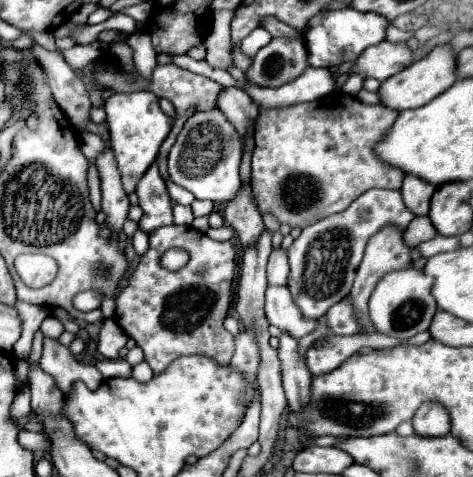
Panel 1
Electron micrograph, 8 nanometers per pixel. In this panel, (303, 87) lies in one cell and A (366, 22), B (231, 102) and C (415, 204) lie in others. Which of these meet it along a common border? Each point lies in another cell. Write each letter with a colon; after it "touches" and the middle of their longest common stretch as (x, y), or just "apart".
A: touches (319, 66)
B: touches (250, 97)
C: apart

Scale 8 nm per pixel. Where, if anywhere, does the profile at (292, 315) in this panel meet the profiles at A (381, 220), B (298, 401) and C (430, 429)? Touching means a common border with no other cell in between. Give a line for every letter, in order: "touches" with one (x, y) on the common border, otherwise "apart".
A: touches (299, 307)
B: touches (290, 335)
C: apart

